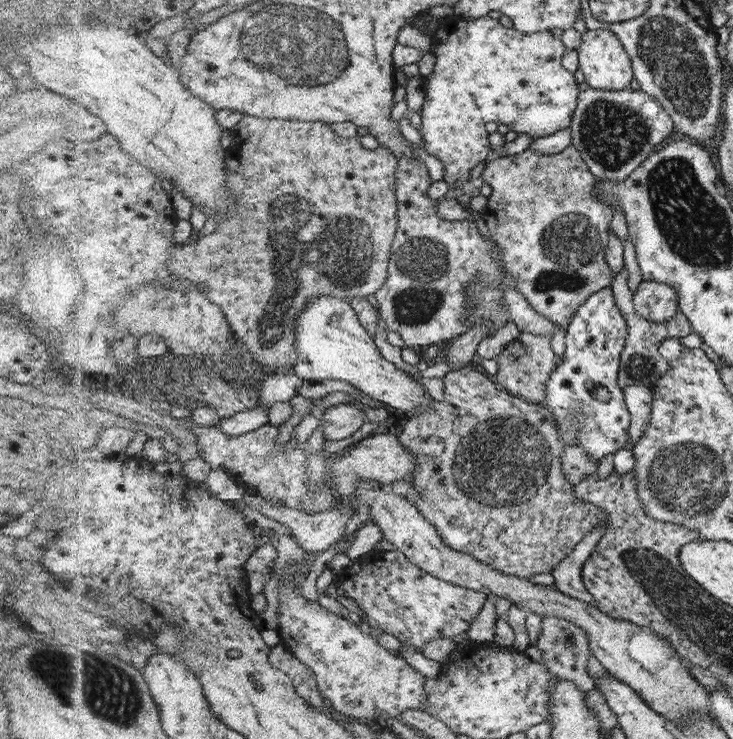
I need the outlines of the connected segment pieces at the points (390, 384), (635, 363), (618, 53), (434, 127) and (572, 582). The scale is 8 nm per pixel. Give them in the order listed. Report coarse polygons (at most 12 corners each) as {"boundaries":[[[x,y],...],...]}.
{"boundaries":[[[348,300],[296,319],[307,381],[345,380],[410,415],[432,397],[380,355]],[[627,283],[610,286],[628,322],[621,388],[654,386],[670,368],[659,342],[693,332],[681,311],[662,324],[640,322]],[[588,30],[576,50],[584,80],[598,90],[632,82],[616,33]],[[442,21],[422,147],[449,189],[490,154],[486,122],[570,127],[580,92],[550,31]],[[590,531],[551,571],[555,588],[597,606],[581,572],[604,538]]]}

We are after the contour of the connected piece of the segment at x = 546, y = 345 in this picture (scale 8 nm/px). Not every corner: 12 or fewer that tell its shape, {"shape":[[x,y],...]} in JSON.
{"shape":[[522,332],[496,357],[500,388],[546,398],[551,338]]}

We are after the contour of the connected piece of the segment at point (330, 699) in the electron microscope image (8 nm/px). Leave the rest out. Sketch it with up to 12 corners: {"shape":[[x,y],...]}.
{"shape":[[278,586],[281,641],[355,720],[424,712],[425,677]]}

